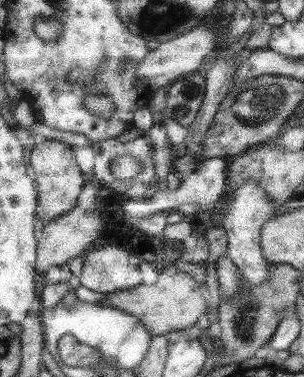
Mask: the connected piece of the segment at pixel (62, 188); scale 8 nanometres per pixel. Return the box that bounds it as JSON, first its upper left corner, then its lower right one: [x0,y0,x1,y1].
[29,134,85,223]

